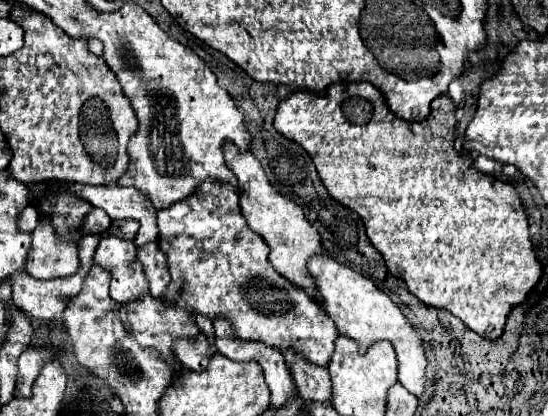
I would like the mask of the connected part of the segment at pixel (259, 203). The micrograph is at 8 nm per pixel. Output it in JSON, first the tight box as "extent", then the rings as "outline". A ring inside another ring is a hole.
{"extent":[225,140,321,298],"outline":[[[227,140],[225,148],[225,162],[231,168],[231,172],[237,176],[239,182],[239,208],[241,214],[245,216],[249,228],[253,232],[257,232],[269,246],[269,264],[283,274],[291,284],[301,286],[311,298],[315,298],[315,282],[307,272],[307,260],[313,254],[321,254],[321,236],[319,232],[311,226],[311,222],[305,218],[305,212],[299,204],[295,204],[293,200],[281,196],[267,180],[263,166],[259,164],[259,160],[251,154],[251,150],[241,150],[235,148],[235,144],[231,144],[231,140]]]}

